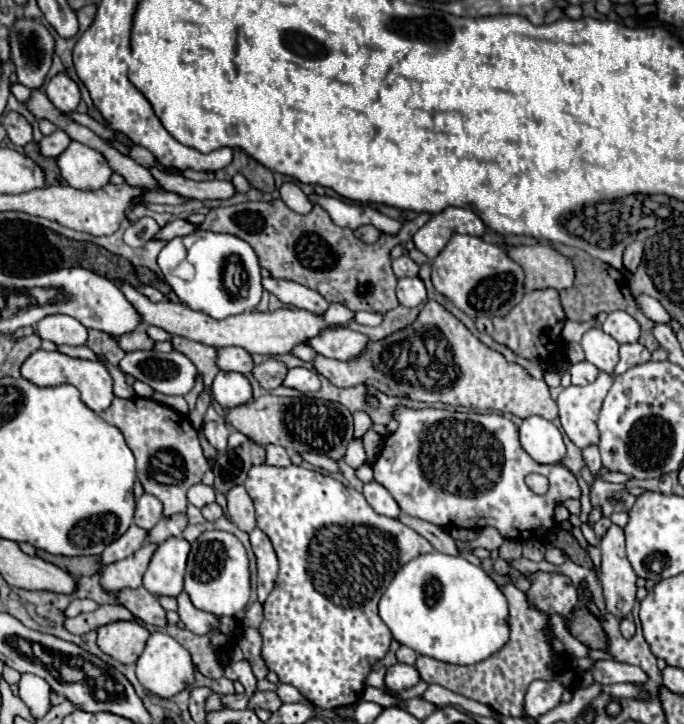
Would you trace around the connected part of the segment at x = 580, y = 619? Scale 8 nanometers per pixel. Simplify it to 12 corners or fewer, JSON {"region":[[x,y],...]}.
{"region":[[588,608],[570,630],[588,648],[608,650],[602,622]]}

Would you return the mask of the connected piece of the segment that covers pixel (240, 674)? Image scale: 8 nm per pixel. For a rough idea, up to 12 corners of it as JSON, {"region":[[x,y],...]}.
{"region":[[246,660],[224,670],[230,680],[242,682],[246,692],[256,690],[256,678]]}

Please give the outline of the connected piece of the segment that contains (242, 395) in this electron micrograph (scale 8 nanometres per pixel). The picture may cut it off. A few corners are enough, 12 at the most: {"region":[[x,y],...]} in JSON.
{"region":[[218,372],[212,394],[222,408],[252,400],[244,374]]}

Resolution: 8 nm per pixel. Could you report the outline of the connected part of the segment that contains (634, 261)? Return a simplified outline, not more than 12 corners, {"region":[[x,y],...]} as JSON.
{"region":[[636,240],[624,250],[624,268],[636,272],[642,260],[642,242]]}

